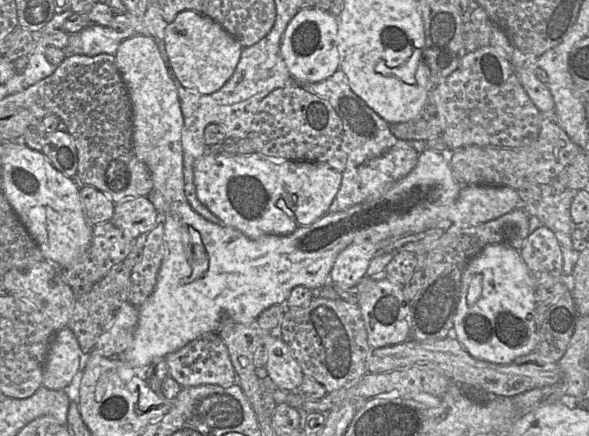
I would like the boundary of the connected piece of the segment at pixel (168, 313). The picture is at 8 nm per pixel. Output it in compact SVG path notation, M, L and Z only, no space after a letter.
M135 35L126 40L123 40L116 52L116 65L122 77L122 80L127 89L132 109L132 135L133 135L133 150L136 157L145 164L150 172L153 180L153 188L158 190L164 200L164 244L165 253L164 258L158 272L157 282L152 294L147 300L138 308L139 316L138 323L134 331L134 338L131 346L117 357L124 361L130 367L148 366L155 358L164 358L168 354L175 352L198 338L205 333L219 333L221 323L225 317L249 324L257 319L259 314L274 304L286 303L287 298L290 295L291 290L298 285L303 285L311 290L319 290L325 286L330 277L333 264L339 255L339 253L354 243L372 242L379 243L387 238L393 236L400 236L403 234L419 233L424 230L440 227L443 229L449 228L452 223L447 219L449 216L449 208L453 205L458 197L458 194L462 188L462 184L459 183L452 171L448 156L443 155L441 152L437 152L431 149L426 149L419 154L418 162L415 168L401 180L391 184L378 195L372 196L366 201L354 205L342 212L330 213L327 212L317 221L308 226L302 226L296 229L294 232L288 235L267 235L259 239L250 239L240 231L227 227L225 225L218 225L208 221L199 213L197 213L189 204L184 191L184 175L183 175L183 147L182 147L182 130L184 126L184 119L181 111L180 100L178 97L177 89L170 77L168 70L163 62L163 59L158 50L158 42L149 35Z

